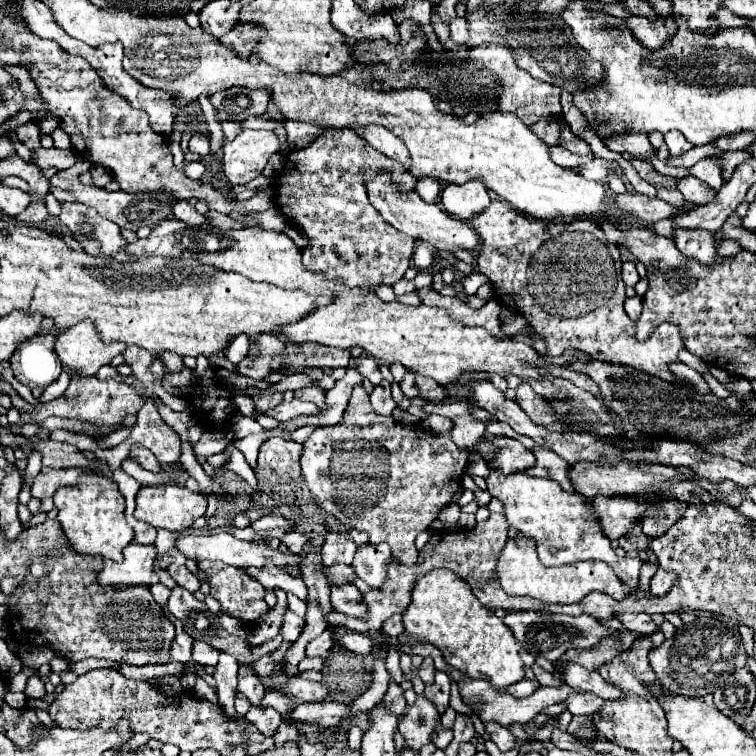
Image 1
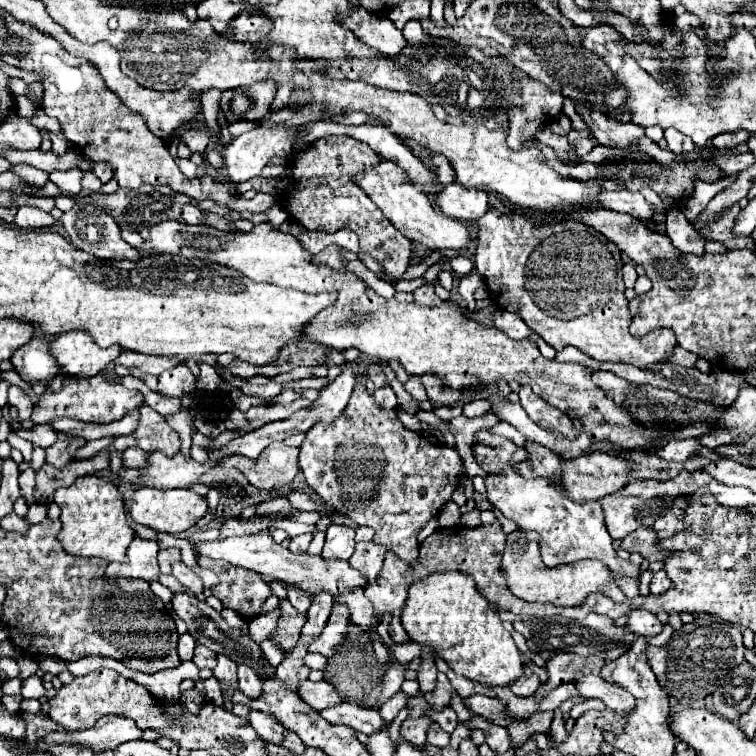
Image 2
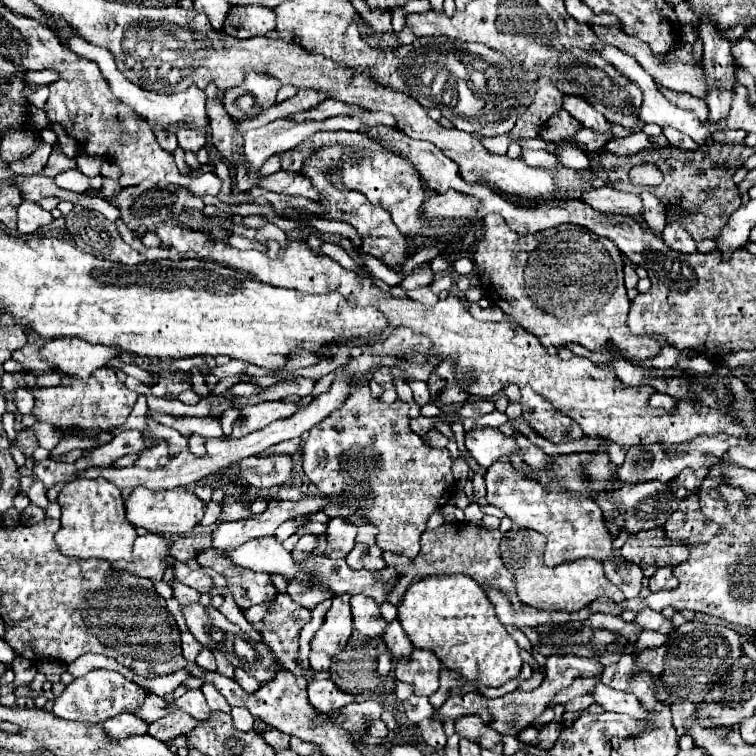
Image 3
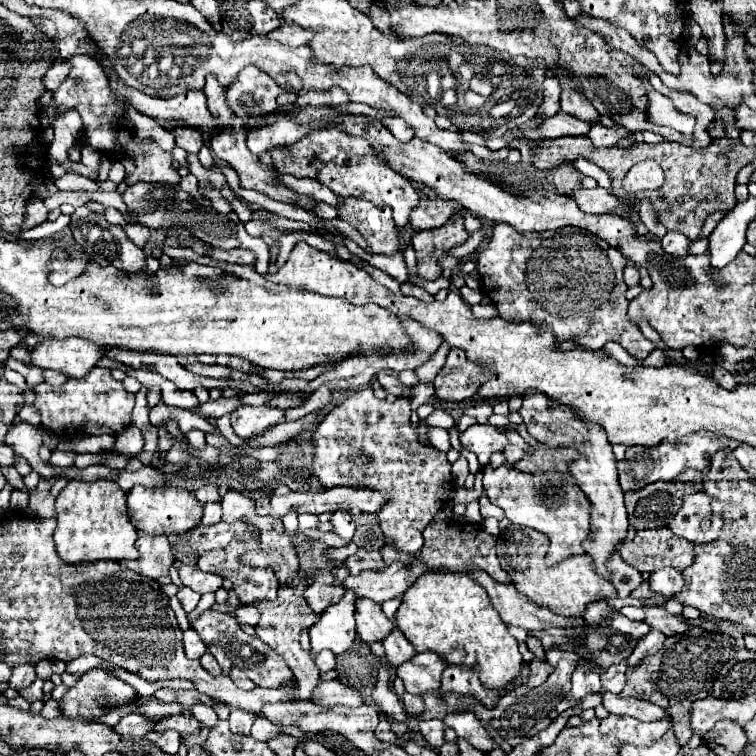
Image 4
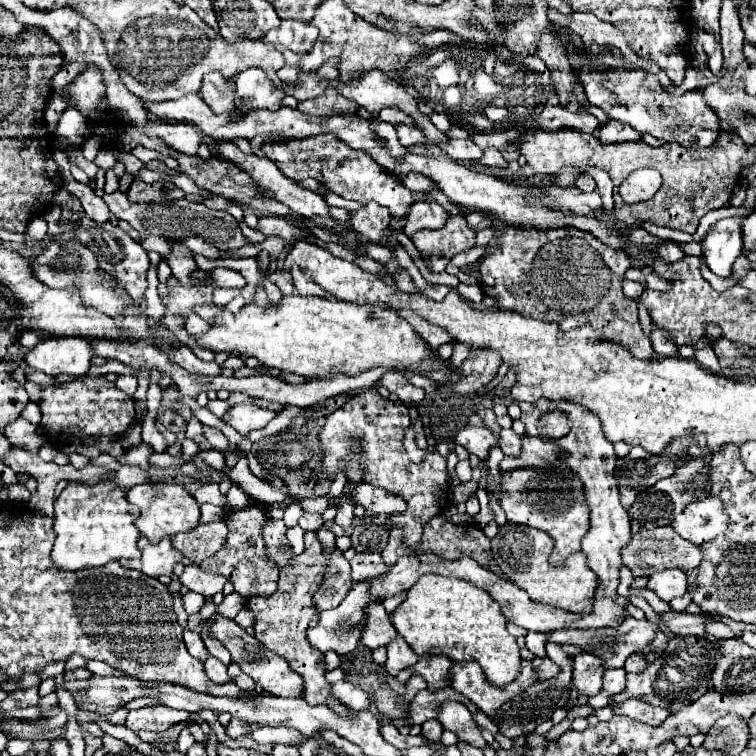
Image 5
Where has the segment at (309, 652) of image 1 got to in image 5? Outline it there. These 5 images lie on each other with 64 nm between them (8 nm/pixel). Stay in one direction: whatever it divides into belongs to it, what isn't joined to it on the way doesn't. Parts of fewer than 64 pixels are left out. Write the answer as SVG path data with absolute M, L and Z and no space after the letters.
M358 582L354 584L354 588L348 592L348 596L344 598L344 602L332 610L324 610L320 612L320 622L318 626L308 630L308 640L314 648L318 648L320 652L328 652L334 650L336 654L344 656L354 652L354 648L358 646L360 638L362 638L362 630L364 630L364 618L366 618L366 608L368 604L372 604L374 600L368 596L368 582Z

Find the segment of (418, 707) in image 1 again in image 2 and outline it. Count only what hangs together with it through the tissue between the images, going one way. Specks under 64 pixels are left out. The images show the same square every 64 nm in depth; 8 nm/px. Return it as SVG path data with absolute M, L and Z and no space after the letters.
M422 716L422 718L406 718L402 728L400 728L400 734L414 746L424 746L426 742L426 730L430 726L430 718L428 716Z

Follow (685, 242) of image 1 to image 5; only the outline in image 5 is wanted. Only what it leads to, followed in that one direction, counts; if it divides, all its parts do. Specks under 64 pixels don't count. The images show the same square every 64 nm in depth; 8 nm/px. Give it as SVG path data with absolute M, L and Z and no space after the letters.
M666 240L662 246L658 246L658 250L656 250L656 254L664 260L664 262L678 262L678 260L682 260L682 256L684 256L684 252L678 248L678 244L676 242L672 242L672 240Z

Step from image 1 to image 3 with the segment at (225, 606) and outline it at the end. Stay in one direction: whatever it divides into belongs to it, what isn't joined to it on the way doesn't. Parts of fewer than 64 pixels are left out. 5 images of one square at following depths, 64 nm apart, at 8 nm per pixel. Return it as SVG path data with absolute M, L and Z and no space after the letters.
M230 566L226 580L228 580L228 588L232 590L234 602L240 606L240 610L276 598L276 588L270 576L264 572L252 572L240 566L236 568Z

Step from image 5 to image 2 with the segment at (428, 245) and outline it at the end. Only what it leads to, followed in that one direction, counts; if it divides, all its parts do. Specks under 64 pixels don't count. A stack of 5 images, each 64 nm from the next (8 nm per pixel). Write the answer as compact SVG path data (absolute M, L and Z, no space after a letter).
M416 278L416 280L398 280L394 284L396 292L414 292L416 288L420 288L424 284L424 278Z

